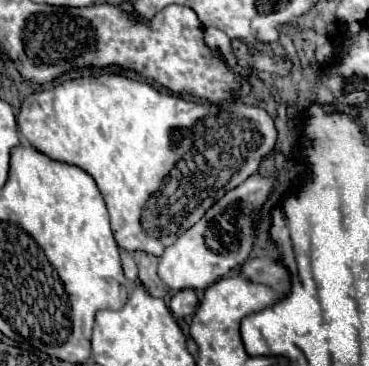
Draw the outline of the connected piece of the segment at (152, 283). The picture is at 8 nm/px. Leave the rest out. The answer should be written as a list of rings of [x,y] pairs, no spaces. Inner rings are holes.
[[[136,251],[134,253],[134,261],[138,265],[138,281],[142,283],[142,287],[146,287],[146,291],[150,291],[150,295],[154,295],[158,299],[164,299],[168,295],[168,291],[166,291],[164,283],[156,275],[158,259],[148,255],[148,253]]]

